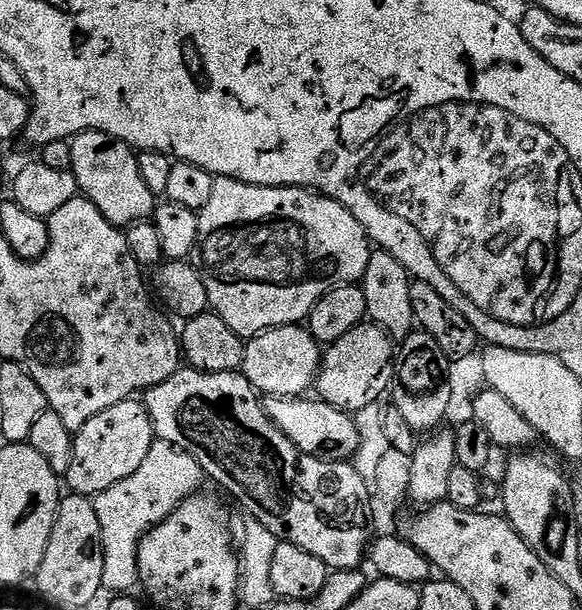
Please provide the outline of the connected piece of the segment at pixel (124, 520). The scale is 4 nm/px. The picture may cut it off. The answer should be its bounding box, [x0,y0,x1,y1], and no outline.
[93,438,204,593]

